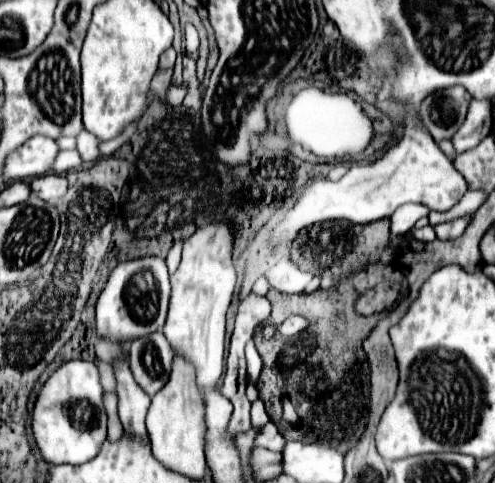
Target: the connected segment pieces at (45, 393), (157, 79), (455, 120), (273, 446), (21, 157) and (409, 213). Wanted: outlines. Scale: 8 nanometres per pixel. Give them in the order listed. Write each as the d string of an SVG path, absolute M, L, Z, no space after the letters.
M65 362L45 380L35 400L31 430L41 458L49 464L83 464L95 456L99 442L107 438L107 414L101 402L99 372L93 362Z
M173 67L167 70L158 70L151 81L150 88L157 94L163 103L166 103L166 91L171 84Z
M451 86L429 94L421 104L421 118L435 142L451 140L467 116L471 94L463 86Z
M267 422L257 434L255 434L255 446L269 448L273 452L281 452L285 446L285 438L279 434L277 426L273 422Z
M33 136L21 148L13 150L5 162L5 180L31 180L53 172L53 162L59 154L59 146L53 138Z
M419 204L399 206L399 210L395 210L395 214L391 216L391 236L409 232L415 226L415 222L427 214L429 214L427 206L419 206Z

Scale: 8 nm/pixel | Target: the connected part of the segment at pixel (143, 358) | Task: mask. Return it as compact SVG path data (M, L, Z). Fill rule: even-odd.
M153 332L131 342L129 348L131 372L135 376L135 382L149 396L157 394L165 386L171 370L171 358L173 350L163 332Z

